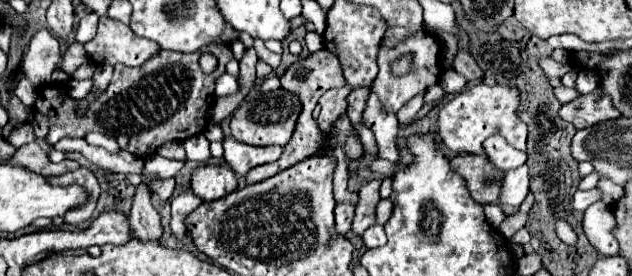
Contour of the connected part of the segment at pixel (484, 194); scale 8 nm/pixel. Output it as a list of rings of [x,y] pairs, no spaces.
[[[458,154],[450,158],[450,168],[466,180],[468,192],[476,202],[498,202],[502,172],[496,170],[486,158],[474,154]]]

